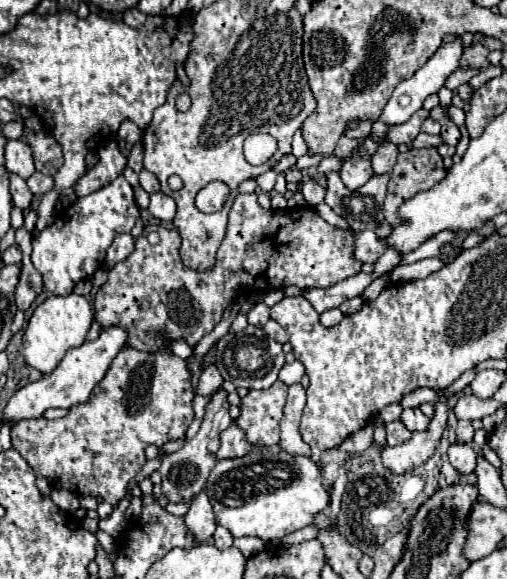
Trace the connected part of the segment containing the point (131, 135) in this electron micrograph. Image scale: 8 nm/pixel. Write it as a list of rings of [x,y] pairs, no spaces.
[[[125,120],[125,122],[119,126],[119,132],[117,132],[117,136],[119,136],[121,140],[131,142],[131,144],[139,142],[139,140],[141,140],[141,134],[143,134],[143,130],[141,130],[135,122],[131,122],[131,120]]]

